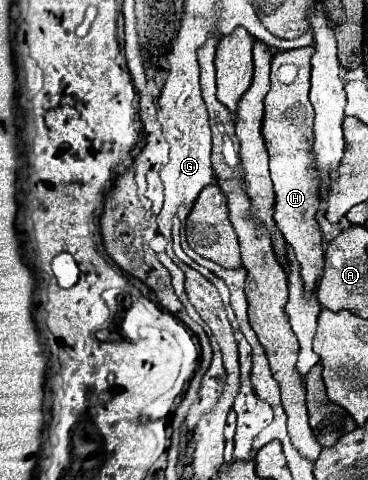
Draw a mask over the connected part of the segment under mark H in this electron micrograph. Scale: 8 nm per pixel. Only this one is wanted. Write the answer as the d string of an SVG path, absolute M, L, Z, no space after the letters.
M313 47L279 51L271 61L271 89L265 97L263 137L269 149L269 169L275 191L275 223L289 247L293 247L299 263L305 289L315 287L323 271L321 231L315 221L319 207L315 171L311 169L311 141L313 141L313 109L309 101L309 73Z

